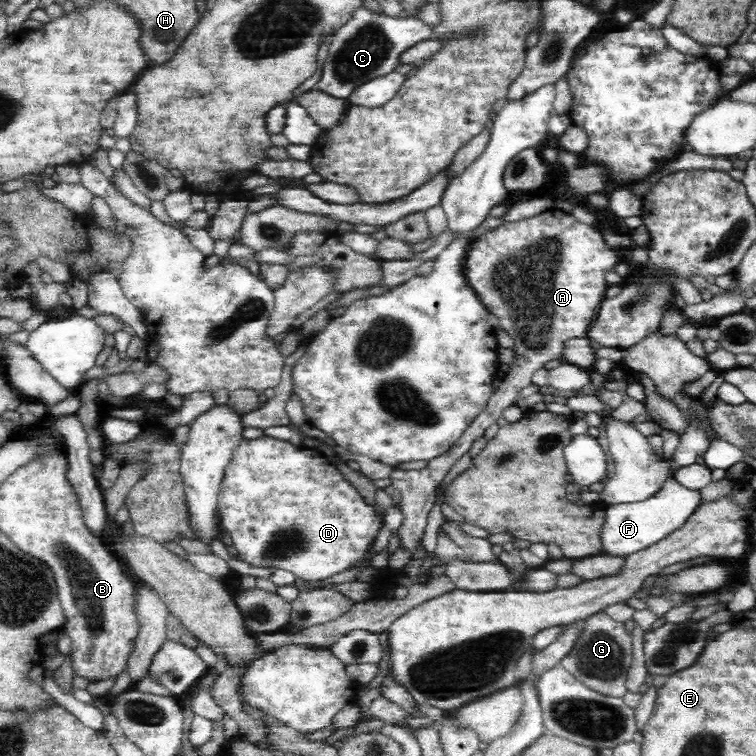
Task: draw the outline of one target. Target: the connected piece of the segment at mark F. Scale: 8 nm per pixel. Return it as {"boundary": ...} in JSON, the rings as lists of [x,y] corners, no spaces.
{"boundary":[[[668,481],[661,492],[644,502],[607,506],[603,540],[608,555],[628,556],[660,542],[679,530],[702,504],[701,489],[688,488],[678,481]]]}

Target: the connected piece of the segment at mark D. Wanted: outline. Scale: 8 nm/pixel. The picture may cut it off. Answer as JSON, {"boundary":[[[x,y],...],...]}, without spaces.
{"boundary":[[[266,436],[256,438],[256,440],[242,439],[240,444],[232,449],[232,458],[224,468],[224,478],[220,488],[220,498],[218,500],[218,512],[222,529],[232,537],[233,546],[242,555],[245,562],[255,566],[278,567],[293,572],[294,575],[302,577],[306,581],[323,580],[333,574],[346,570],[354,564],[368,547],[375,541],[380,530],[380,525],[372,509],[363,501],[360,493],[340,475],[334,467],[330,466],[325,456],[314,448],[298,447],[290,442],[278,440]]]}

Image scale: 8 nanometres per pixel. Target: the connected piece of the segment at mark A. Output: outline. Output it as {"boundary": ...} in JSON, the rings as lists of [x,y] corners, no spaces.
{"boundary":[[[553,207],[535,214],[530,218],[505,221],[492,232],[484,233],[472,242],[466,260],[468,282],[480,297],[482,304],[488,309],[490,315],[514,339],[514,359],[510,372],[501,380],[496,391],[489,398],[485,410],[468,426],[461,438],[441,456],[430,461],[423,470],[400,470],[396,468],[390,472],[390,484],[400,496],[400,510],[402,511],[401,543],[408,550],[414,551],[417,543],[423,538],[426,527],[426,518],[432,506],[438,502],[438,486],[447,473],[458,460],[470,452],[476,439],[484,437],[490,426],[502,417],[501,413],[507,407],[515,405],[520,398],[522,388],[532,384],[531,378],[536,369],[543,367],[550,360],[561,359],[563,344],[570,337],[584,337],[589,324],[592,324],[597,308],[605,298],[609,286],[604,276],[620,263],[618,252],[610,241],[604,236],[604,228],[600,224],[585,224],[578,221],[572,213],[564,212]]]}

